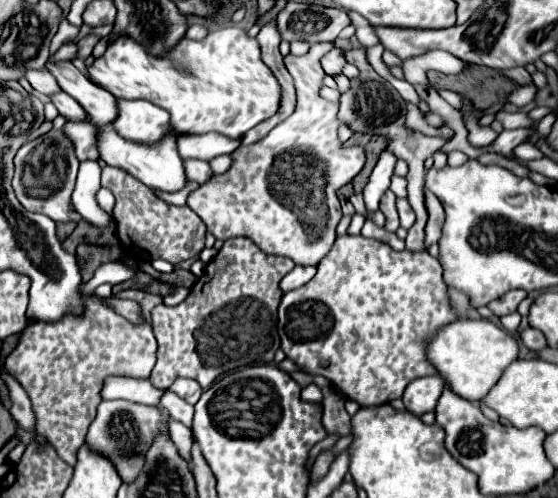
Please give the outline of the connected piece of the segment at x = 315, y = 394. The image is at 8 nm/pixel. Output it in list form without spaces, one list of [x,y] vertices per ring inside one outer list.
[[[310,382],[308,386],[302,388],[302,400],[308,400],[308,402],[322,402],[322,392],[320,392],[320,388],[318,388],[314,382]]]

